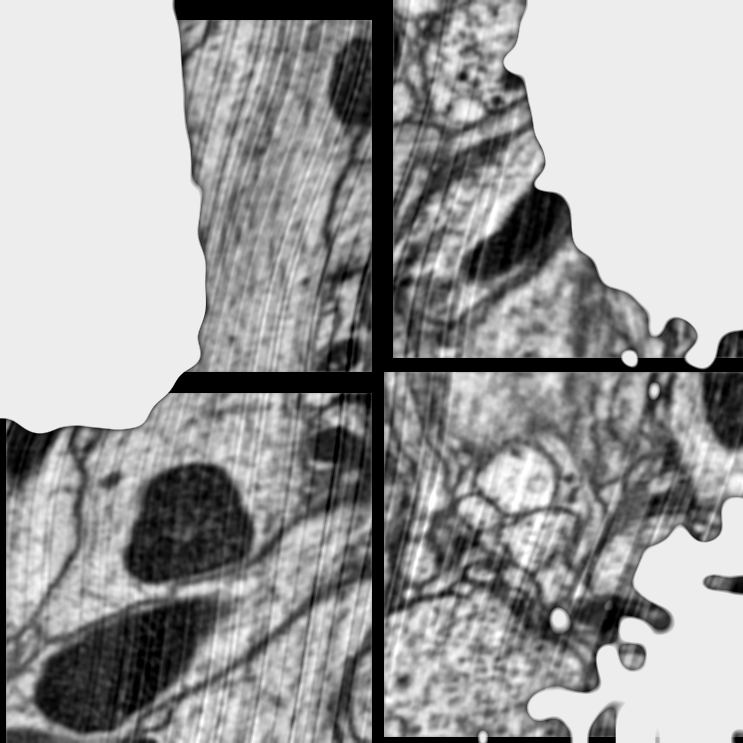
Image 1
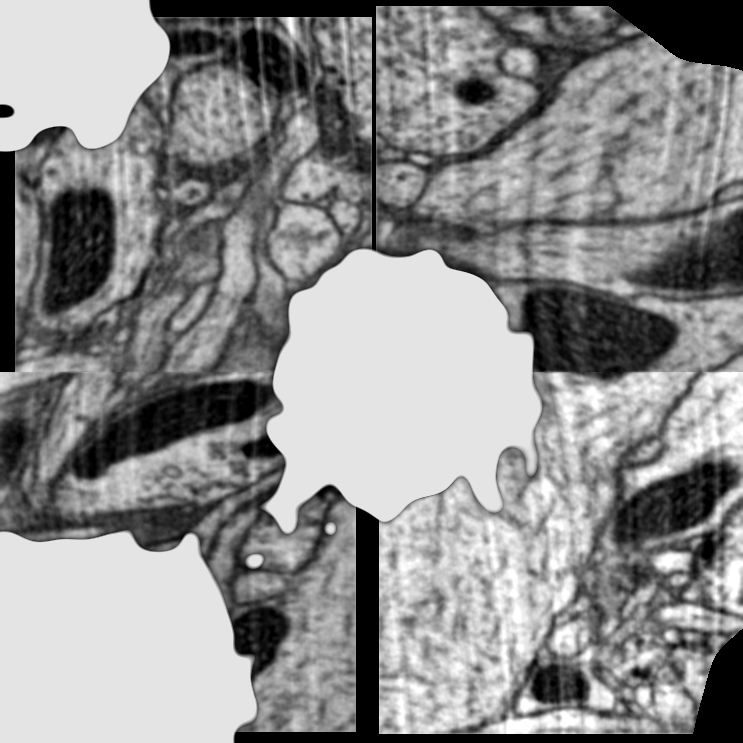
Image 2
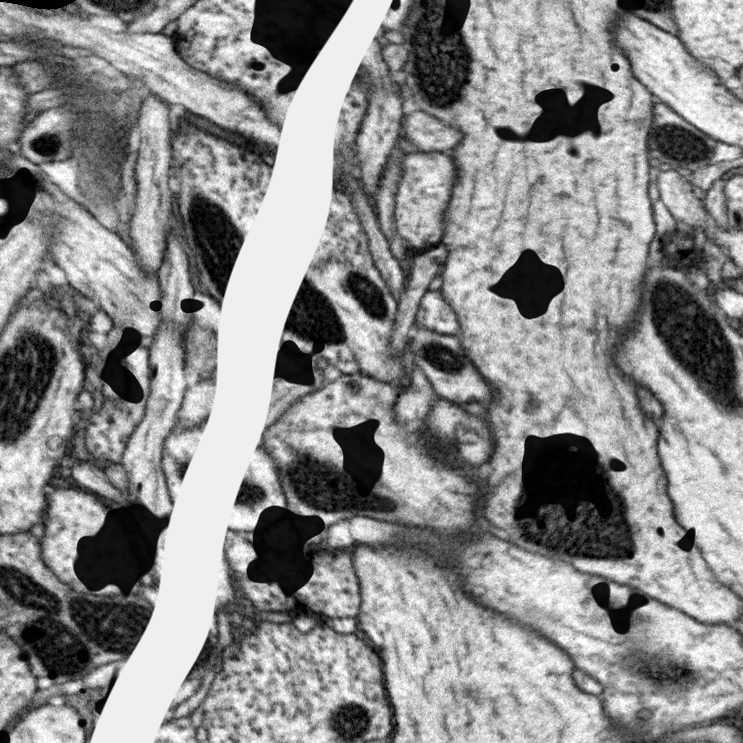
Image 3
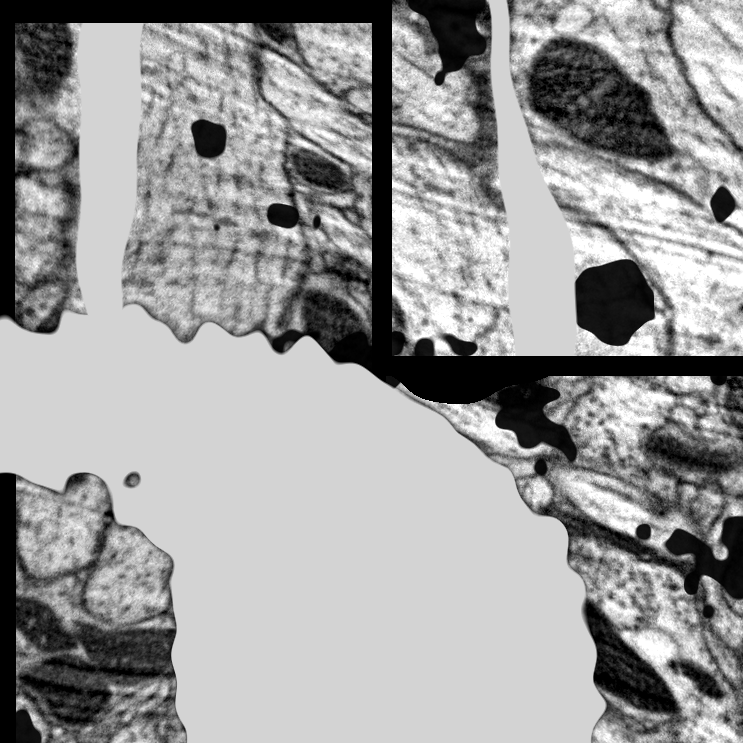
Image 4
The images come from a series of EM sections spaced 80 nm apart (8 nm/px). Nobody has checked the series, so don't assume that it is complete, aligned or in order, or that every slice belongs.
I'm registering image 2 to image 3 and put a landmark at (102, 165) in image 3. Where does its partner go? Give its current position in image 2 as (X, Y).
(4, 437)

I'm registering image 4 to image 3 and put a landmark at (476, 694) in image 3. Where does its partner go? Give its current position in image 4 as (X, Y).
(494, 302)

